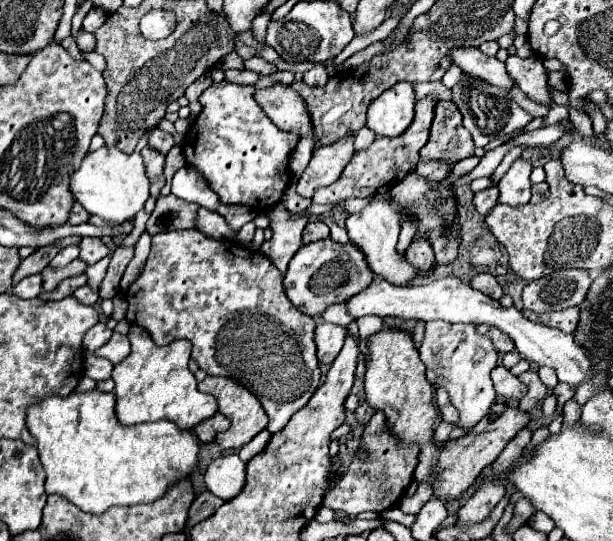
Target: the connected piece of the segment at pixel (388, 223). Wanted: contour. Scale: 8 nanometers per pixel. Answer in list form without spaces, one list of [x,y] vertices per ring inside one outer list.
[[[382,200],[370,202],[362,212],[350,214],[346,218],[346,232],[350,236],[350,242],[358,250],[362,250],[362,254],[368,262],[368,268],[372,268],[374,276],[388,280],[390,284],[400,284],[400,286],[406,286],[414,280],[416,268],[412,268],[408,264],[406,256],[396,250],[398,234],[400,234],[400,216],[394,206],[390,206],[388,202],[382,202]]]

